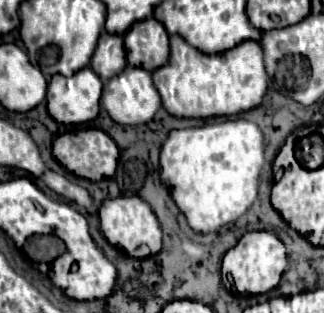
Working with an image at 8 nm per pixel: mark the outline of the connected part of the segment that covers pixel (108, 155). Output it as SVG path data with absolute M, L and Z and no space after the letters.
M88 128L88 130L78 130L78 132L64 132L60 136L56 136L54 144L52 144L52 154L56 156L56 160L72 174L86 178L86 180L104 180L114 176L116 166L118 166L118 146L114 144L114 140L98 130L98 128Z

